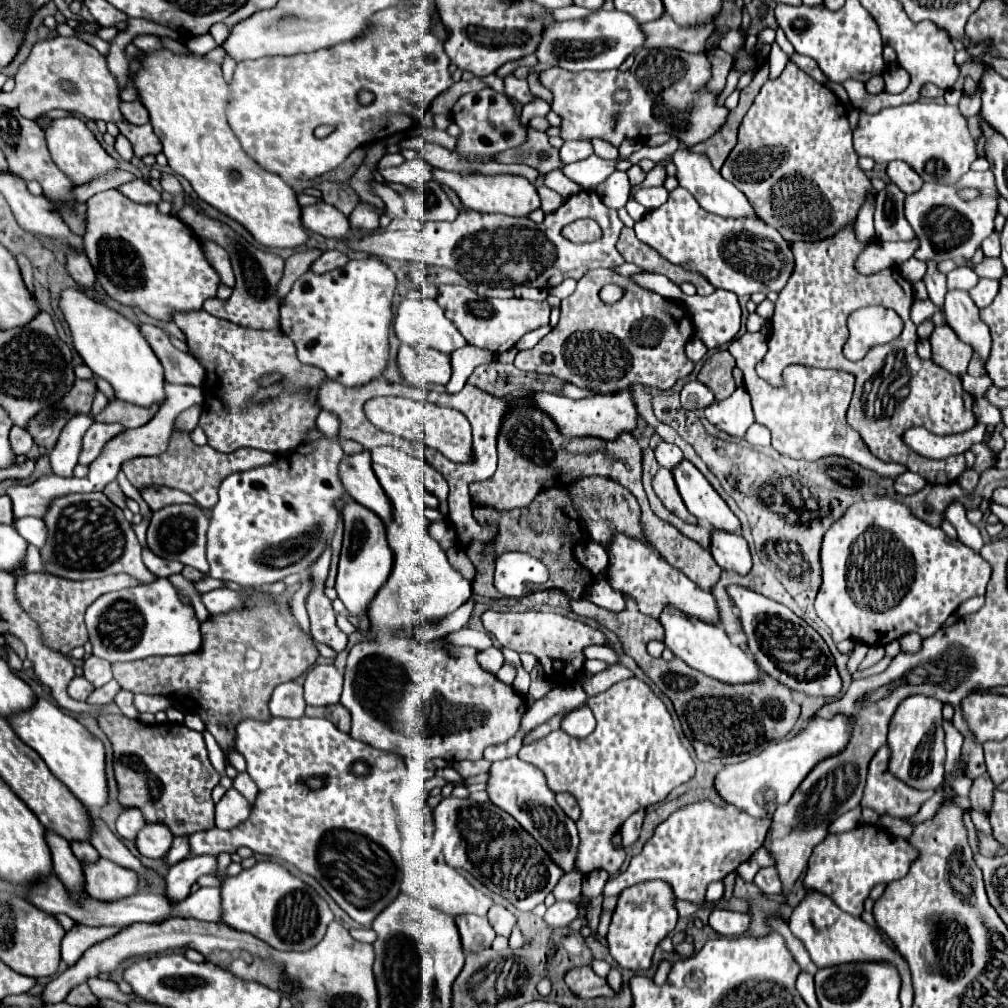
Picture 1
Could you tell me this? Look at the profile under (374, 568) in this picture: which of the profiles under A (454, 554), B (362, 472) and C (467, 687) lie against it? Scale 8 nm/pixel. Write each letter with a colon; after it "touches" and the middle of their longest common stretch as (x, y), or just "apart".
A: apart
B: touches (367, 507)
C: touches (391, 569)

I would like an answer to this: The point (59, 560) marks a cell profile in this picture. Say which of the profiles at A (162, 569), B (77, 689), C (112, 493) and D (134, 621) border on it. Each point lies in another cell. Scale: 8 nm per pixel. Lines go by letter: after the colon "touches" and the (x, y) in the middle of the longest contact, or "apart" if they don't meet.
A: touches (146, 566)
B: apart
C: touches (111, 501)
D: touches (147, 583)

